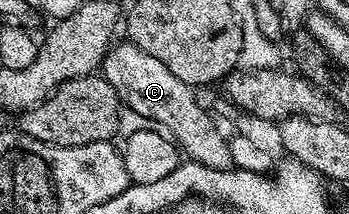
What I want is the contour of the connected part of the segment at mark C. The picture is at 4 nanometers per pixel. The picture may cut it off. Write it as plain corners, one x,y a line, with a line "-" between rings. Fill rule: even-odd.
122,40
106,54
99,70
102,77
115,88
122,105
161,127
190,161
220,170
232,167
233,157
226,135
223,136
214,120
199,104
196,89
183,83
179,76
172,75
167,64
155,60
155,56
143,52
143,48
139,48
134,42

